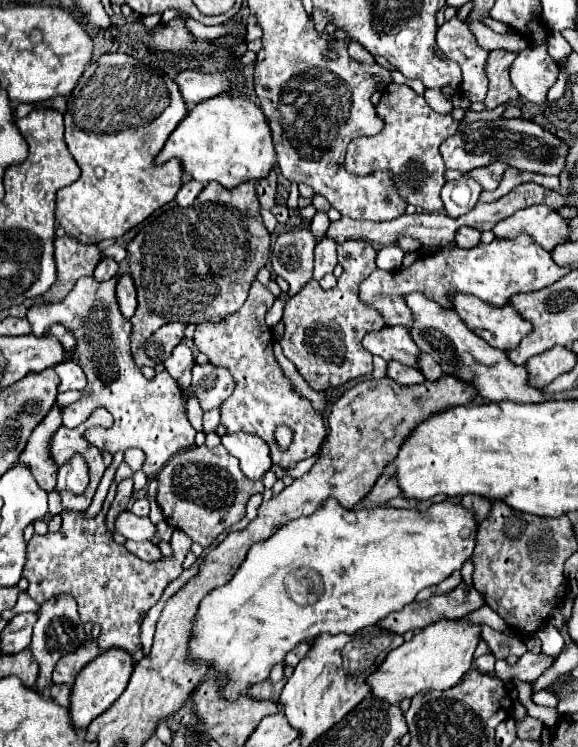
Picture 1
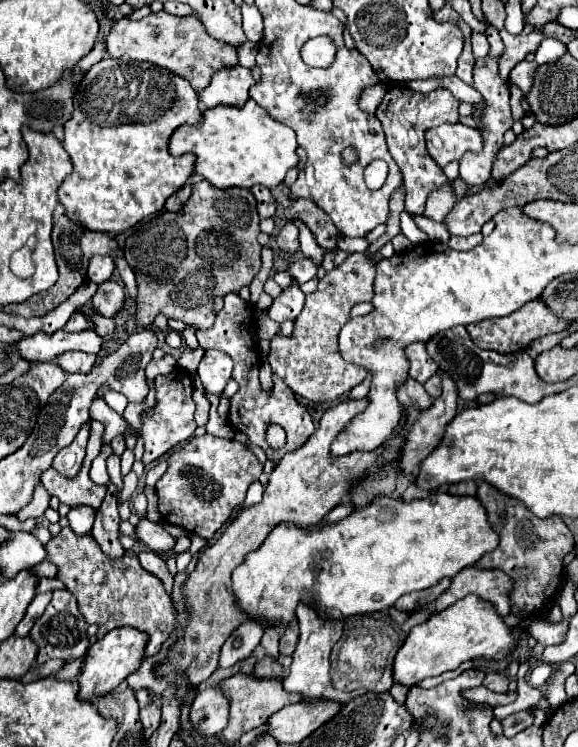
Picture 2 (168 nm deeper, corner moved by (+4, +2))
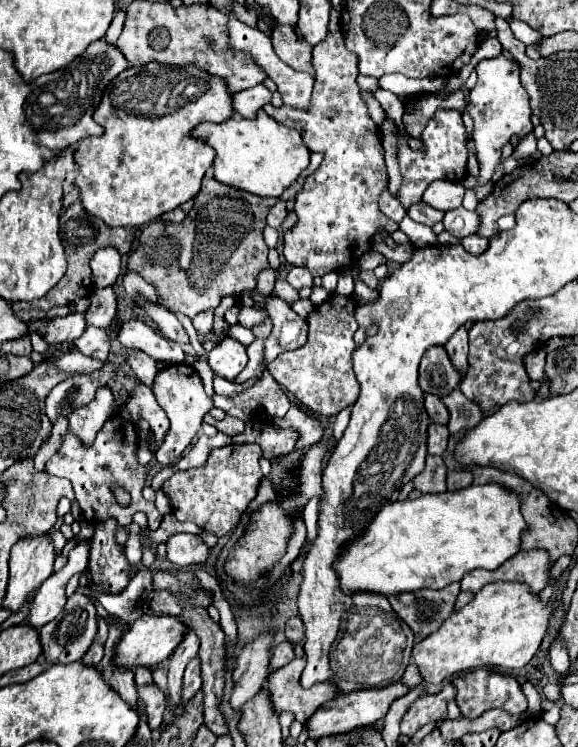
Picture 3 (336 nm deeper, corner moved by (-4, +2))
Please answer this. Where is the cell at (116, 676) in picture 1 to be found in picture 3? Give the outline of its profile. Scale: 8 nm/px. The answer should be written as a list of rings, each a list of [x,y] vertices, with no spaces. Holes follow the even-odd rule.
[[[144,614],[136,622],[130,624],[128,632],[122,636],[122,640],[116,646],[114,662],[124,668],[136,668],[136,666],[156,666],[164,662],[184,640],[184,634],[190,628],[178,618],[178,616],[148,616]]]

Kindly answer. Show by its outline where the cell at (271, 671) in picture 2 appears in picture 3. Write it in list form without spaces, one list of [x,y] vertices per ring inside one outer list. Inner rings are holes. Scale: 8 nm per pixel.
[[[280,642],[276,648],[274,648],[274,656],[272,656],[272,662],[270,662],[270,672],[274,670],[280,670],[282,666],[286,666],[288,662],[292,662],[296,656],[294,656],[294,648],[290,642]]]

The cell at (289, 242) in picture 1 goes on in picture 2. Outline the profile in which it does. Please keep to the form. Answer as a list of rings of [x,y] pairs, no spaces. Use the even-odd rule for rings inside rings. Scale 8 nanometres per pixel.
[[[292,280],[292,284],[288,288],[284,288],[278,298],[274,298],[268,316],[274,322],[282,324],[286,320],[294,320],[300,314],[302,306],[304,306],[304,292],[300,290],[300,284],[296,284]]]

